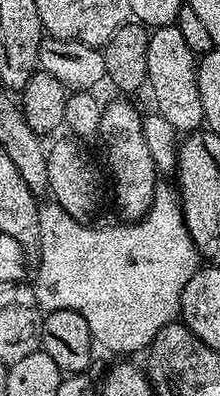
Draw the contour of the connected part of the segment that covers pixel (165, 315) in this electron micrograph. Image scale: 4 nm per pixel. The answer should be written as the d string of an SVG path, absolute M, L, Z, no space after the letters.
M158 181L155 192L153 193L153 203L144 218L128 224L120 224L121 226L88 226L90 224L88 221L80 218L72 218L54 200L42 201L37 207L35 227L37 227L38 236L41 237L41 250L39 246L39 257L35 262L35 277L31 282L35 296L37 297L37 303L41 306L42 311L45 312L51 310L79 312L79 316L83 316L83 320L87 320L87 328L91 328L91 336L93 337L94 343L100 349L102 346L103 349L110 350L113 354L121 354L117 356L133 356L129 354L137 354L140 350L141 353L148 351L151 340L155 340L155 336L159 336L161 329L167 324L171 324L180 315L183 288L187 288L187 280L191 280L191 276L197 274L203 262L201 255L197 253L191 236L187 232L187 224L185 223L184 216L181 214L178 191L172 185L169 187L165 182L168 181Z

